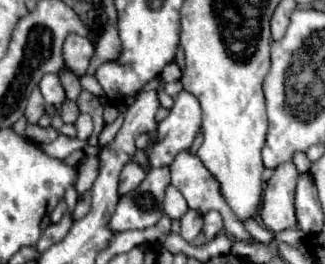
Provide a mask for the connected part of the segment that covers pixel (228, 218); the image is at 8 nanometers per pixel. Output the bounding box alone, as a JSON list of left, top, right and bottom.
[170,151,252,241]

